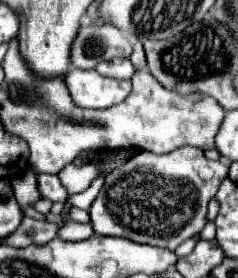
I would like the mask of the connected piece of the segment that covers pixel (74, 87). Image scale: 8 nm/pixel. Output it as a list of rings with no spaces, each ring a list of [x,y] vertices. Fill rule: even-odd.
[[[76,67],[70,69],[66,85],[72,101],[84,109],[108,109],[112,105],[118,105],[128,97],[132,89],[130,81],[104,77],[96,69],[78,71]]]

